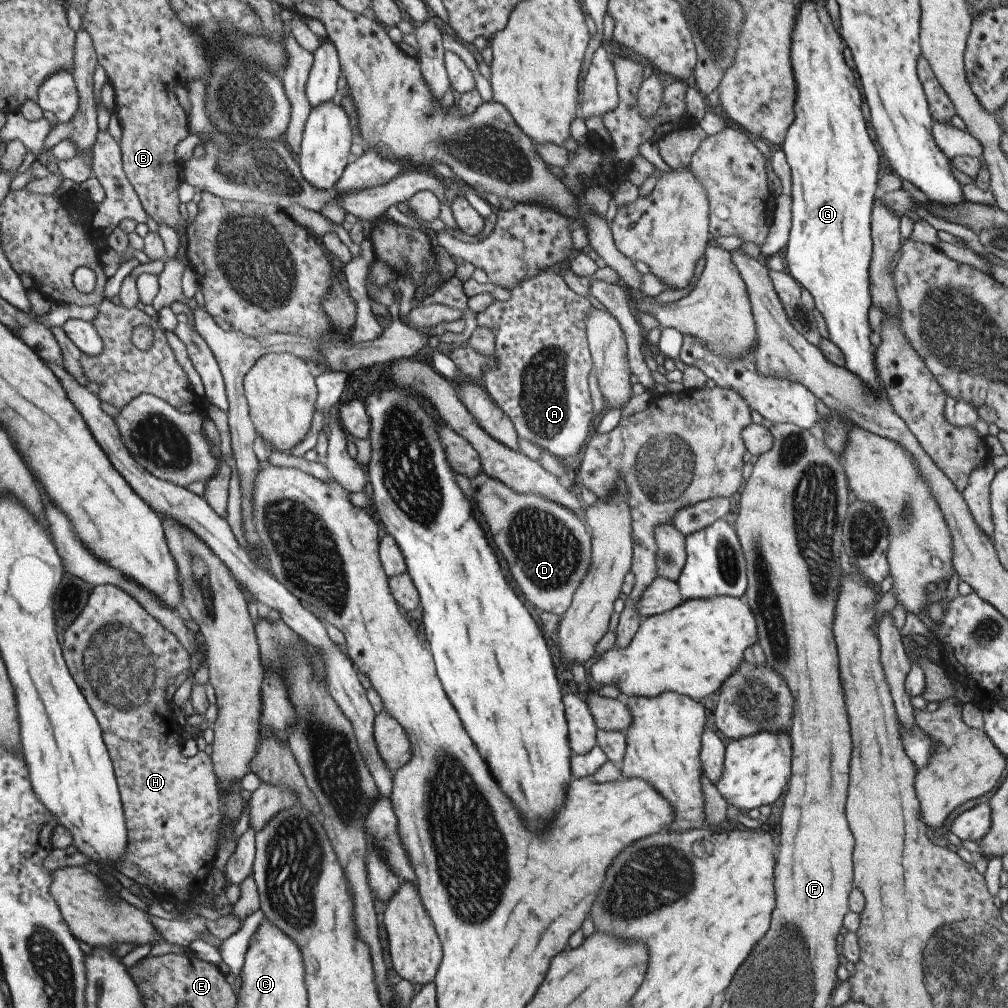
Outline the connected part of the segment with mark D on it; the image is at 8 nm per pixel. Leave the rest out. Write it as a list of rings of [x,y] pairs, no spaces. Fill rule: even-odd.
[[[484,471],[471,479],[470,484],[484,514],[488,540],[492,540],[496,556],[504,560],[504,568],[508,568],[516,592],[526,596],[536,608],[562,617],[590,568],[591,536],[585,518],[540,494],[518,494]]]

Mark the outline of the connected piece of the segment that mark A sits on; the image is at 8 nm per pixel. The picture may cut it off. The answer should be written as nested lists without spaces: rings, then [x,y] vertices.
[[[552,269],[524,278],[509,291],[508,300],[494,300],[475,317],[478,326],[498,327],[496,364],[484,368],[482,386],[510,417],[519,438],[557,458],[575,460],[594,420],[588,388],[588,376],[594,368],[586,320],[595,308],[584,292],[573,291]]]

